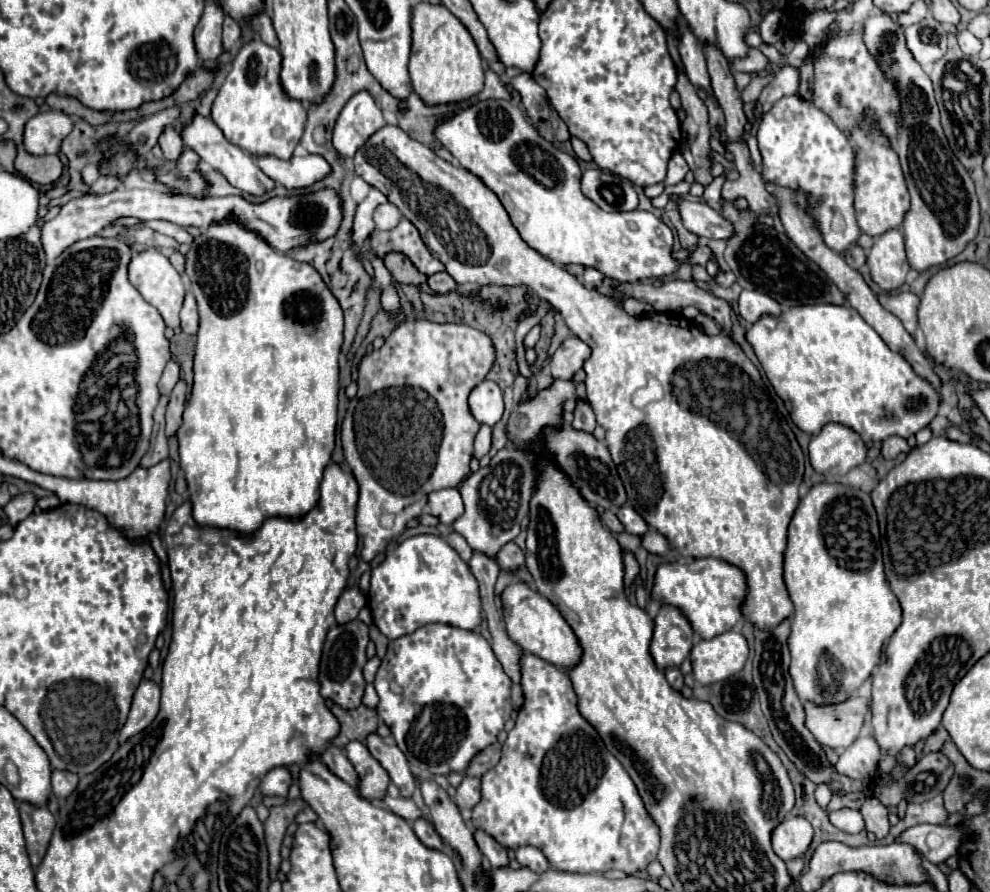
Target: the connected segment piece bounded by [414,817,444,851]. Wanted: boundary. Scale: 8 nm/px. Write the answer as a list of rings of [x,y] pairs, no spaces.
[[[420,817],[420,819],[414,823],[414,833],[418,835],[418,839],[420,839],[426,847],[438,849],[438,851],[444,849],[444,841],[440,839],[440,835],[434,831],[434,827],[432,827],[426,819]]]

